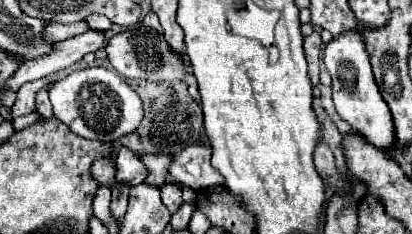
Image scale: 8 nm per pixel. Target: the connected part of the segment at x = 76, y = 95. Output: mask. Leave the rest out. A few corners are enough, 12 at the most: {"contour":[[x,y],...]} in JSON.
{"contour":[[115,70],[71,72],[49,88],[55,118],[113,142],[143,118]]}

